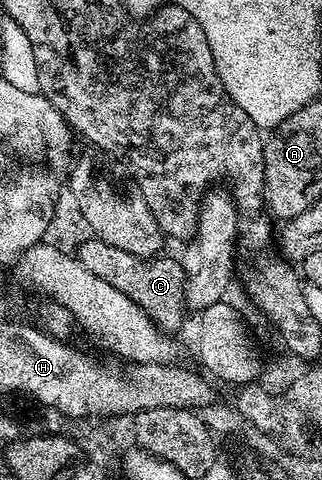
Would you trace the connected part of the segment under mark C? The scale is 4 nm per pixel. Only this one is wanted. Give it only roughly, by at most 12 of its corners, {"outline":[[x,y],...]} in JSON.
{"outline":[[100,238],[78,262],[124,291],[167,335],[182,325],[181,260],[128,255]]}

